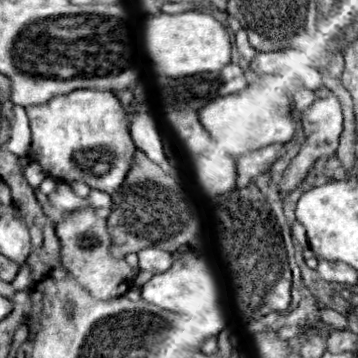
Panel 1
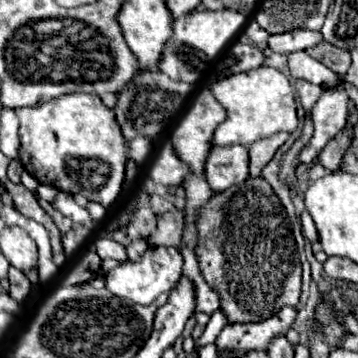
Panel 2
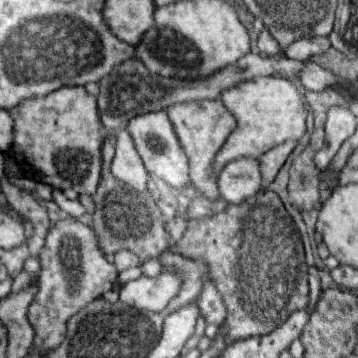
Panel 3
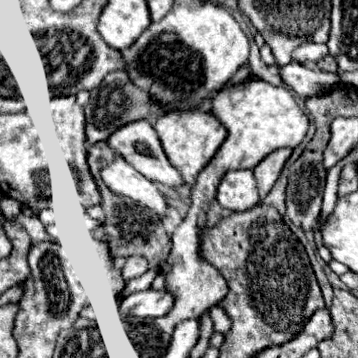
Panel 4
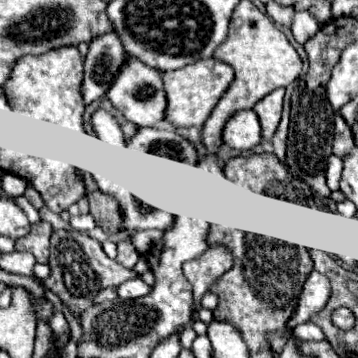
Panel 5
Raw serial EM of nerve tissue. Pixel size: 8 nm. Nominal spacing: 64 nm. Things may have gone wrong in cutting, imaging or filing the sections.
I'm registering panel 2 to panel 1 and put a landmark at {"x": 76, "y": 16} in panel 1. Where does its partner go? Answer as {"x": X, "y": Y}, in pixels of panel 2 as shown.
{"x": 64, "y": 20}

